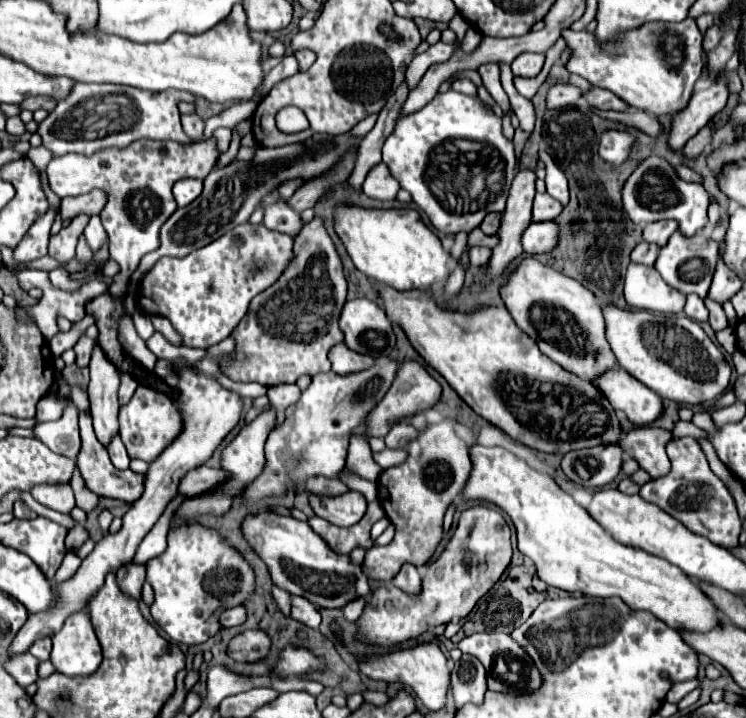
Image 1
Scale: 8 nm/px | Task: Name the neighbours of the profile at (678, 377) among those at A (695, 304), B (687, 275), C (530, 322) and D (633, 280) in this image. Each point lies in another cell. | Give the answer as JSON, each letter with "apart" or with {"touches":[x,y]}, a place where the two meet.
{"A":{"touches":[690,318]},"B":"apart","C":{"touches":[606,337]},"D":{"touches":[655,312]}}

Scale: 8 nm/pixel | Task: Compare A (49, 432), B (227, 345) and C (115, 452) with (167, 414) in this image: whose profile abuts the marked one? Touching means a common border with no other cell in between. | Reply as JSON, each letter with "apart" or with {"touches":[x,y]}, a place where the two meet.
{"A":"apart","B":"apart","C":{"touches":[124,446]}}

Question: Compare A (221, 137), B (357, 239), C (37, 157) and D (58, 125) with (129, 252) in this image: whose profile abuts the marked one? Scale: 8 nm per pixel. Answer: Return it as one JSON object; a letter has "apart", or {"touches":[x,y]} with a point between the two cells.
{"A":{"touches":[215,144]},"B":"apart","C":{"touches":[48,164]},"D":{"touches":[126,146]}}

